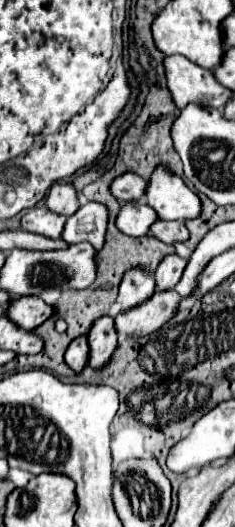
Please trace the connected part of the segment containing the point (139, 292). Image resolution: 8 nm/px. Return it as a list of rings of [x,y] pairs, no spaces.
[[[141,268],[129,270],[119,286],[119,296],[117,296],[117,302],[121,304],[121,312],[131,310],[141,302],[147,302],[149,294],[155,294],[153,276],[145,274]]]

